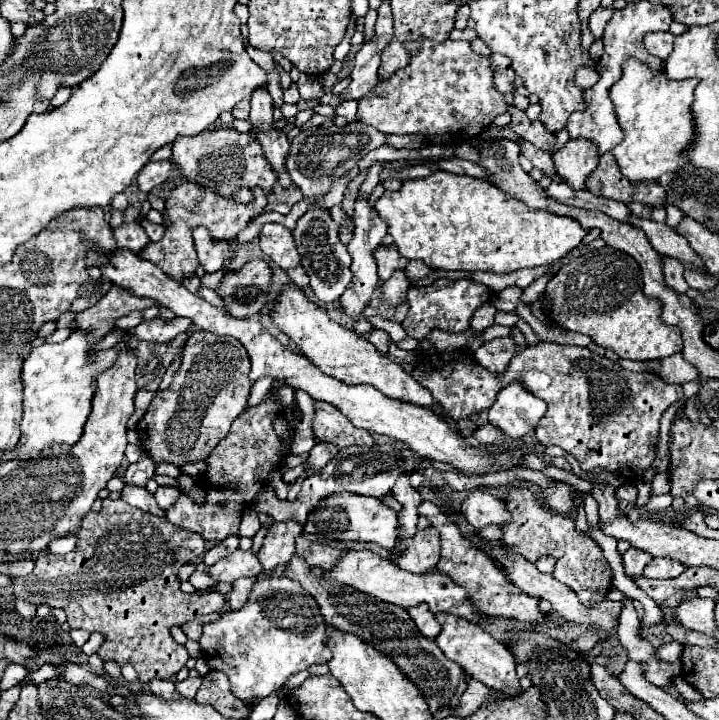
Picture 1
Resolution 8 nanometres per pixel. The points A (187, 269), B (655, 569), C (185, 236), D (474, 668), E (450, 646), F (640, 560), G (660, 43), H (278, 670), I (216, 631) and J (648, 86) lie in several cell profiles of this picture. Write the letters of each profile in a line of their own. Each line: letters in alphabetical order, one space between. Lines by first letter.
A C
B
D E
F
G
H I
J

